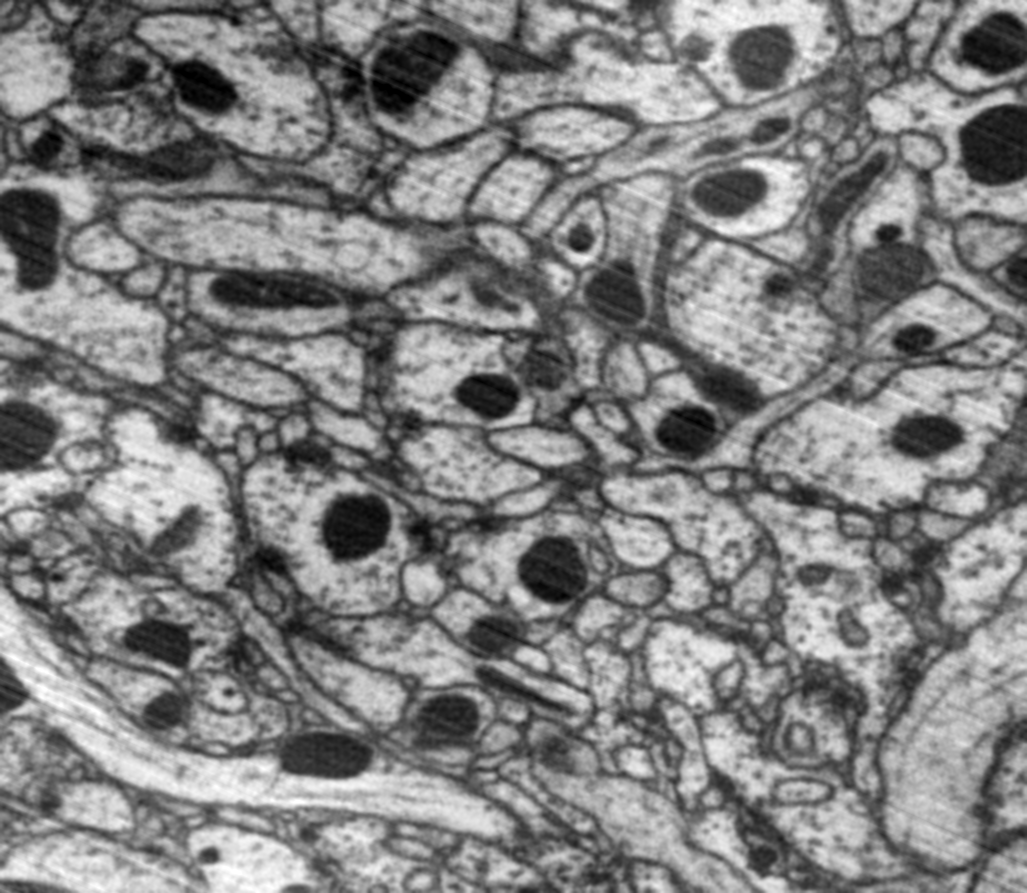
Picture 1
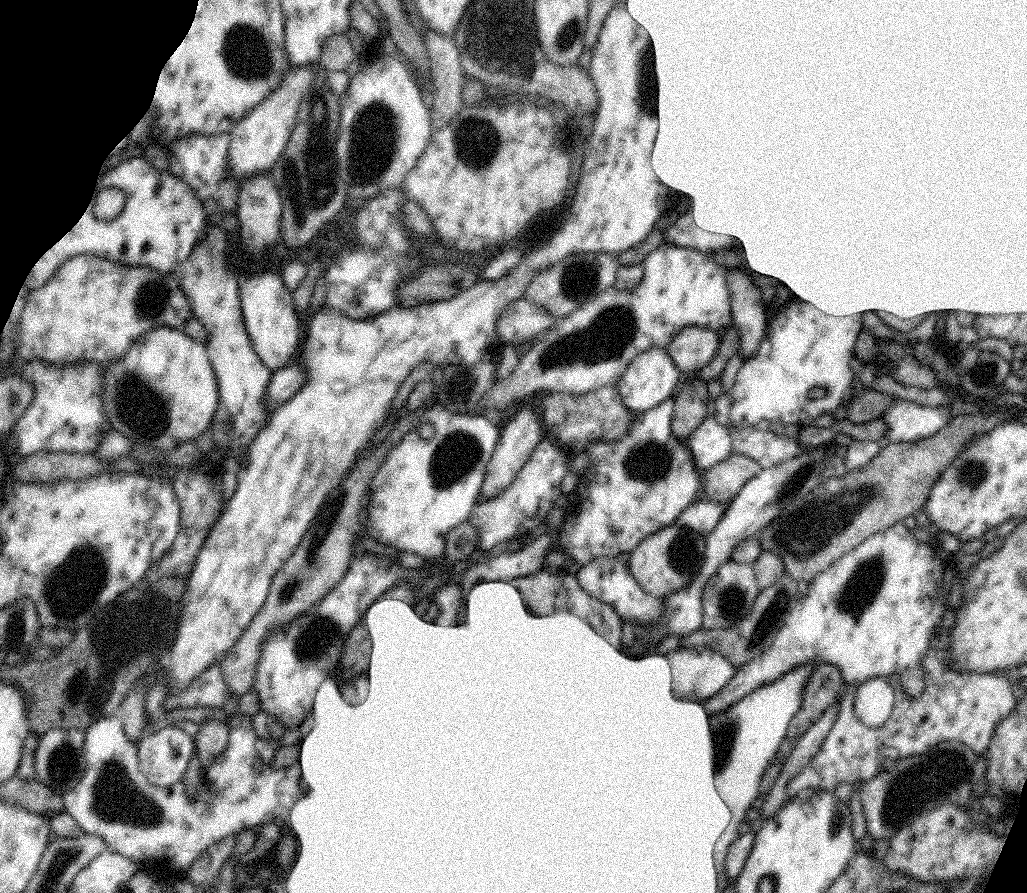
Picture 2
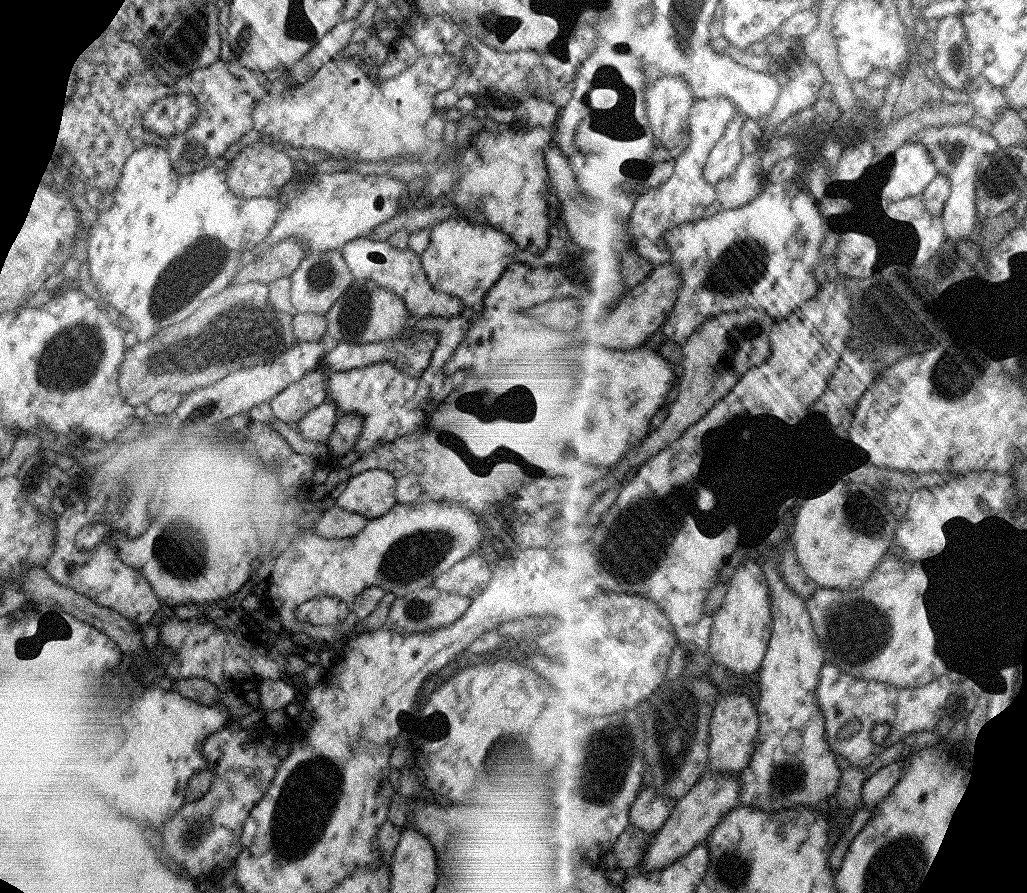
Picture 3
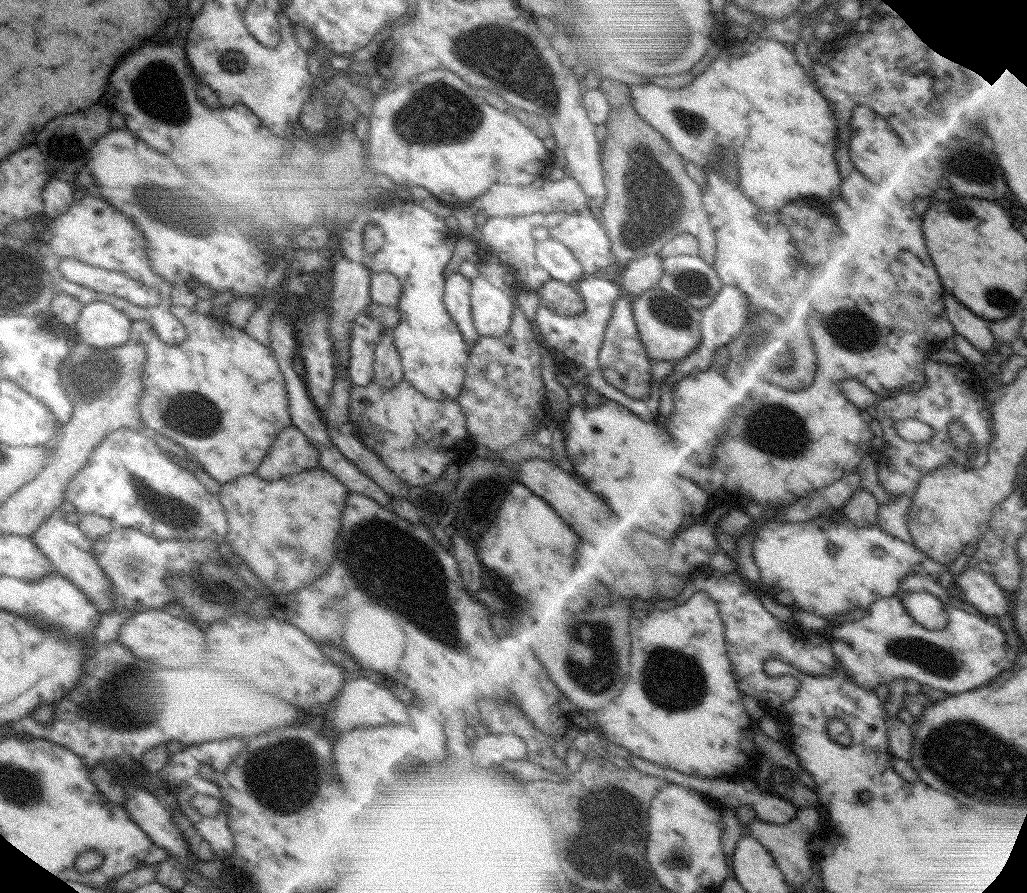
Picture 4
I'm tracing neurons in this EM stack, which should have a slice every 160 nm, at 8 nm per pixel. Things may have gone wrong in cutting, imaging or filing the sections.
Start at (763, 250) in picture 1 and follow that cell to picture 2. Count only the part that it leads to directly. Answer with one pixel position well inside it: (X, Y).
(446, 72)

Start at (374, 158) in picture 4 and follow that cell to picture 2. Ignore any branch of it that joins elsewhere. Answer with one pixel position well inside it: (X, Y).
(812, 326)

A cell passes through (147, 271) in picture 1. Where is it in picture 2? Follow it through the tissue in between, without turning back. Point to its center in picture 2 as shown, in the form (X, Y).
(213, 737)

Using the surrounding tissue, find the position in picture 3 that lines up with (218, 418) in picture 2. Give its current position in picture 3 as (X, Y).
(803, 507)

